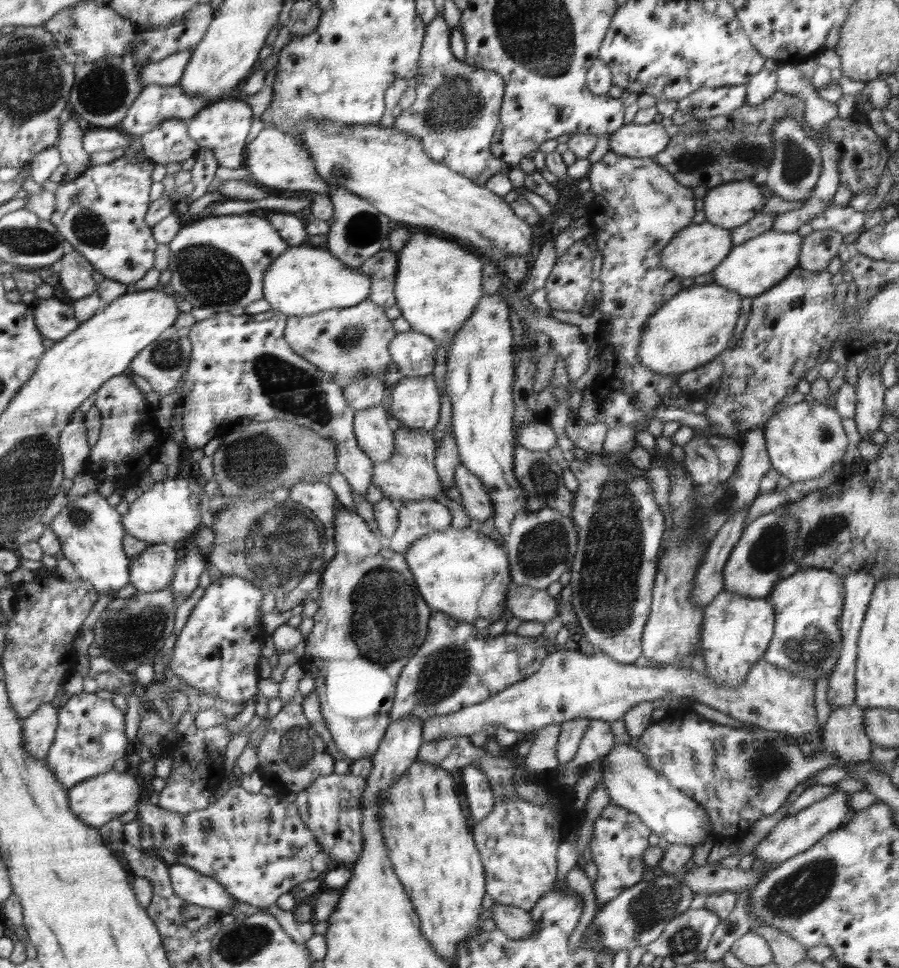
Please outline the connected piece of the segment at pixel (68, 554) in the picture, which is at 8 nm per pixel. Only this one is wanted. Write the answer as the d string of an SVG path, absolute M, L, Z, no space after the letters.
M89 493L70 500L47 526L60 540L62 554L74 564L80 580L92 583L99 595L109 594L112 600L116 598L116 591L130 582L132 560L122 549L125 524L120 522L120 514L100 494Z

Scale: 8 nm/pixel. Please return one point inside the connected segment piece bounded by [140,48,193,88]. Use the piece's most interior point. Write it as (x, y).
(168, 71)

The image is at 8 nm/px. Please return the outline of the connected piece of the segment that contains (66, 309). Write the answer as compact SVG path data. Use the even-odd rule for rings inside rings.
M36 299L34 304L37 328L50 340L65 339L81 324L76 320L70 304L64 304L58 299Z

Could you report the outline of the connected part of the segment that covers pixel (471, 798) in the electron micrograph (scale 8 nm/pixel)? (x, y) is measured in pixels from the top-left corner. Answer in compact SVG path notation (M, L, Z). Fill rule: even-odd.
M466 765L462 767L462 789L466 794L470 816L474 823L480 822L492 810L496 795L490 788L490 780L484 772L475 766Z

